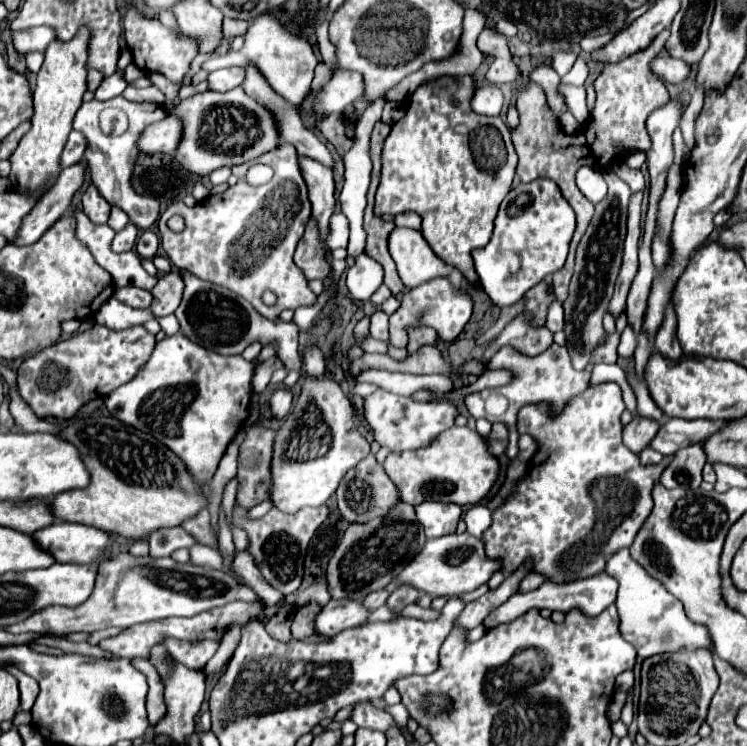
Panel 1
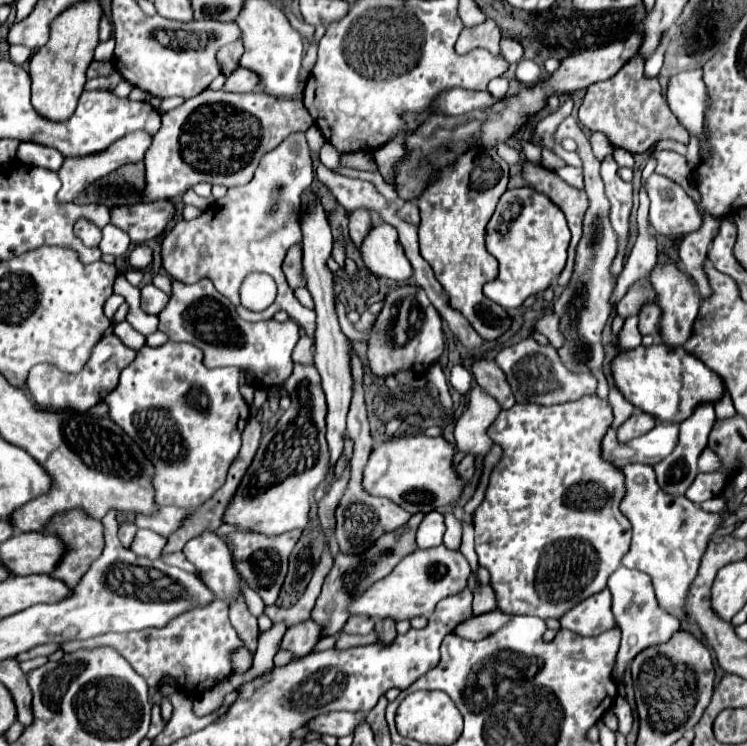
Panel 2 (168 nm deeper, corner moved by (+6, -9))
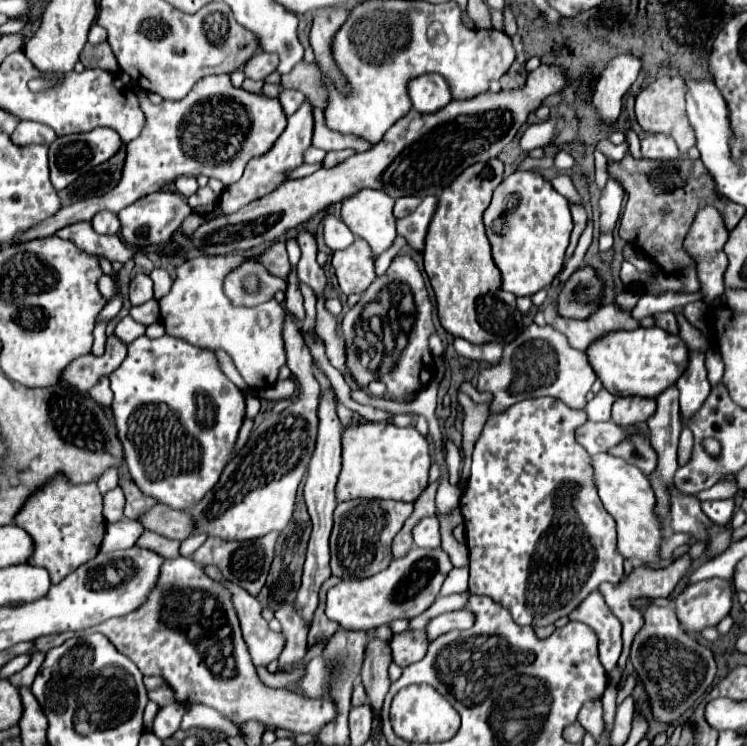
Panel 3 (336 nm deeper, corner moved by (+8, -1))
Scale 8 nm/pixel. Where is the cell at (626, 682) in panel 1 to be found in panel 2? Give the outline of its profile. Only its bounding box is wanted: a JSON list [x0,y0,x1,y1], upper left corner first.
[607,567,681,683]

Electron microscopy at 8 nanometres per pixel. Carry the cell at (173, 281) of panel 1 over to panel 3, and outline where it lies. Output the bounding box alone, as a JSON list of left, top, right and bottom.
[129,273,153,305]

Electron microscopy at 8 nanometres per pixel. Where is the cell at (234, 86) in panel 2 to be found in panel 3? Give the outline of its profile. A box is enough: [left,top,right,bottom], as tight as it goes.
[245,51,279,79]

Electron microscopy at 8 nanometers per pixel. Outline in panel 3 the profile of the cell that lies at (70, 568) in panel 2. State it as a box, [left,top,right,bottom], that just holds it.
[15,473,107,585]

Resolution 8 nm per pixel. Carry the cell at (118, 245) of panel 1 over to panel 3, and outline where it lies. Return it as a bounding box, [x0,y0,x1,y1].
[91,211,119,235]

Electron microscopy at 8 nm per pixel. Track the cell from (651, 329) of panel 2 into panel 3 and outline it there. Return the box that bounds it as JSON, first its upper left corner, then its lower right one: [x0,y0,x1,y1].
[655,311,679,335]

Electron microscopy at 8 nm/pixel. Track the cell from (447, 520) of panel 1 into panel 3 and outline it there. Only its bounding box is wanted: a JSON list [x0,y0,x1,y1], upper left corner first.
[413,517,441,549]

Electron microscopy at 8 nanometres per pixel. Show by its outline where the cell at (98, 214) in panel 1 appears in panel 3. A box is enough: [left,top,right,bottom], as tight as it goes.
[55,221,137,261]

